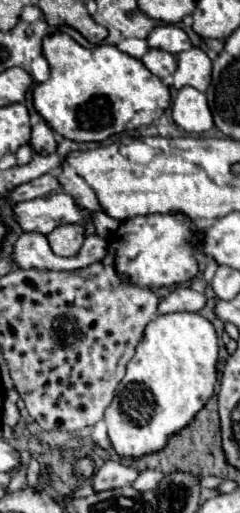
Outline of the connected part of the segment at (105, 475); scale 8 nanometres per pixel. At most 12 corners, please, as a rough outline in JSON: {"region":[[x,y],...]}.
{"region":[[108,460],[94,474],[96,490],[128,486],[138,468]]}

